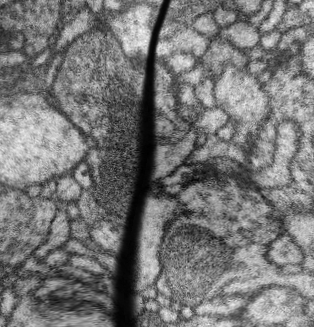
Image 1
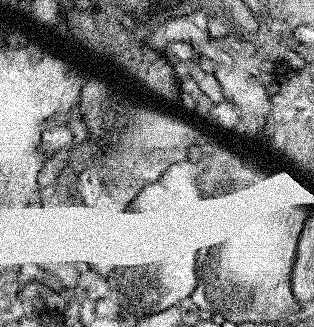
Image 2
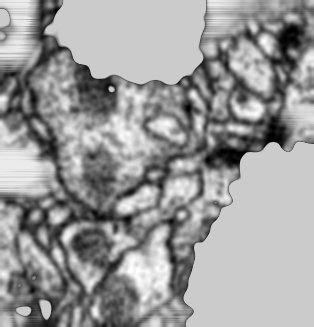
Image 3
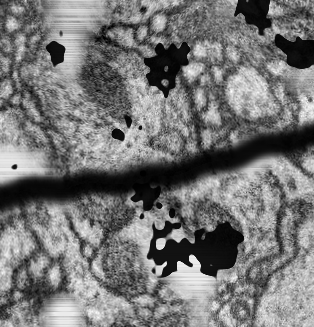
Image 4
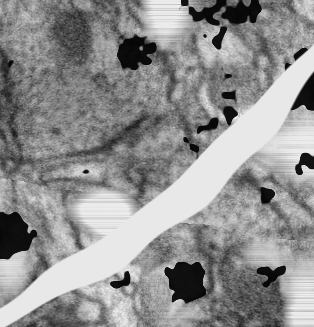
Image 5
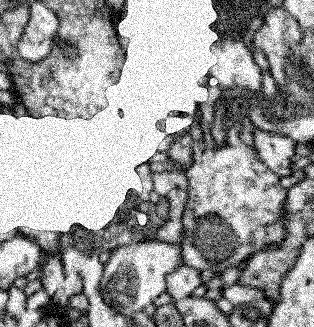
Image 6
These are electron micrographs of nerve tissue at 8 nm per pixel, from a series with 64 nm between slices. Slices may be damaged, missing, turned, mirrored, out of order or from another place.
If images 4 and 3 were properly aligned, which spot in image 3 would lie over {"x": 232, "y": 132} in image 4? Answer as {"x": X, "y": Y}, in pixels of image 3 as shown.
{"x": 229, "y": 88}

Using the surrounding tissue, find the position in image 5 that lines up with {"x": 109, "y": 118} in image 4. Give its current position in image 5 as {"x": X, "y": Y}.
{"x": 63, "y": 74}

